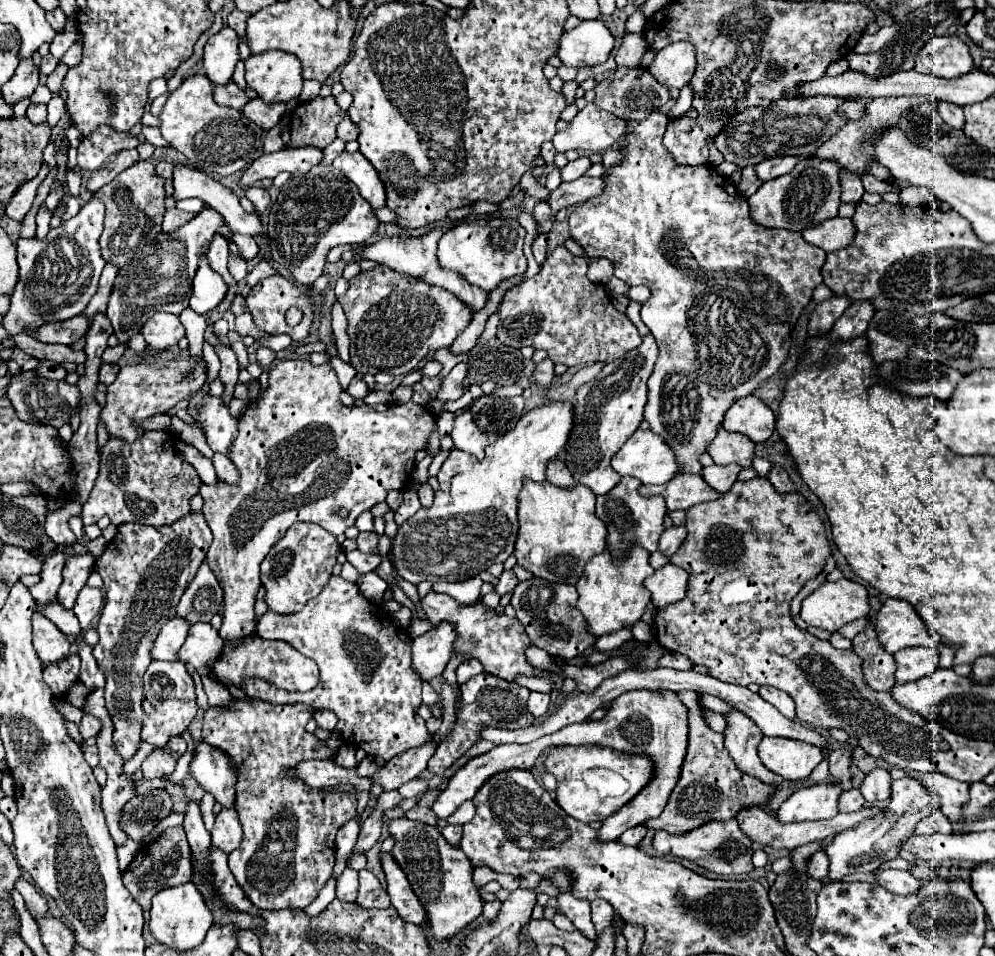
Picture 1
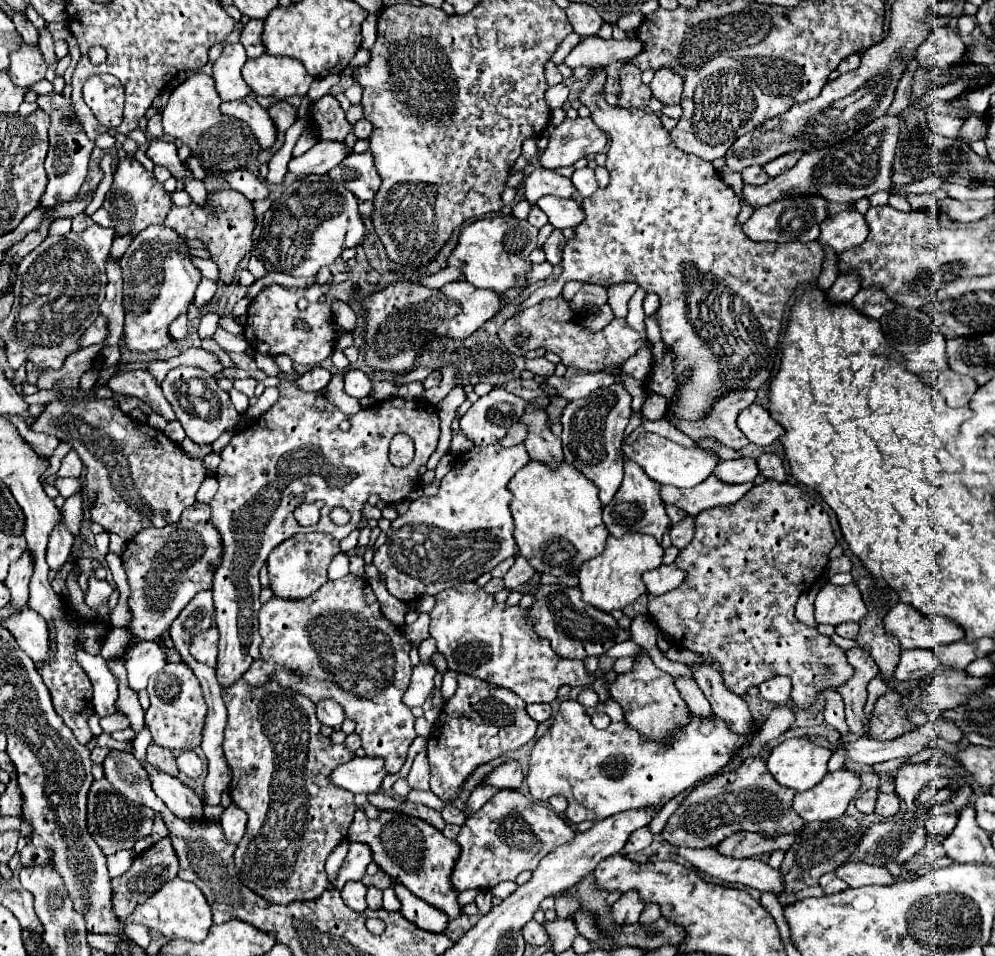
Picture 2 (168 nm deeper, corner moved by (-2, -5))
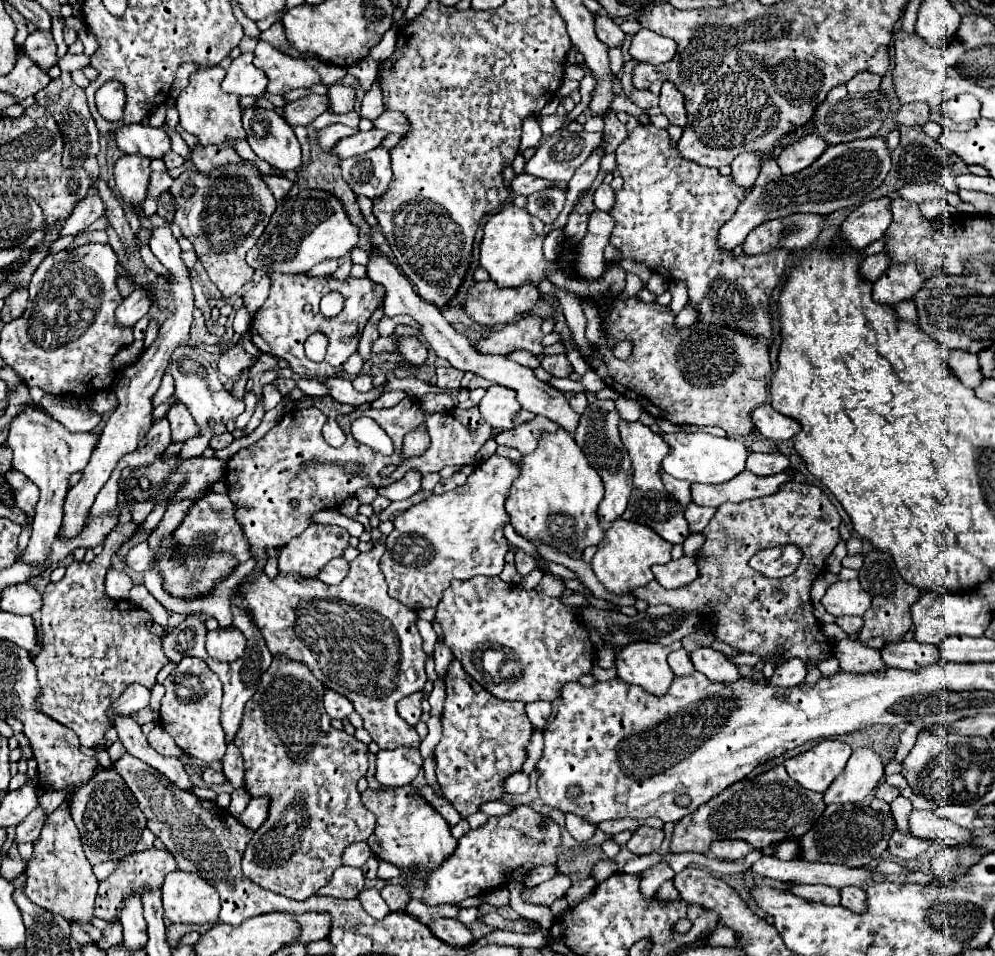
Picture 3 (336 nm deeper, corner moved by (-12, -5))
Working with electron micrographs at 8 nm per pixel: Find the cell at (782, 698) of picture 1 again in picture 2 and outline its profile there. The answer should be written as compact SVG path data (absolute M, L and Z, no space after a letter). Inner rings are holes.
M787 677L767 679L765 683L759 685L759 693L763 699L767 699L775 705L787 705L789 693L791 693L791 679L787 679Z

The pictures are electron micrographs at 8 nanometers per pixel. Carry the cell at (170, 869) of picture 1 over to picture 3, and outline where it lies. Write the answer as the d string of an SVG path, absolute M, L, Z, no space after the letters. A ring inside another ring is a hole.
M147 849L143 853L131 853L125 857L125 863L113 873L109 875L105 881L99 883L99 893L97 893L97 911L95 911L95 917L101 917L101 919L115 919L121 915L123 911L123 901L129 897L129 895L143 895L143 891L155 891L155 889L161 889L163 885L163 879L167 873L173 873L177 871L177 863L175 863L175 855L171 851L161 851L161 849Z

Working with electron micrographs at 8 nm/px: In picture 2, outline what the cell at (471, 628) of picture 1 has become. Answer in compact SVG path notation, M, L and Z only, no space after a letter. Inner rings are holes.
M459 583L459 587L443 589L435 601L429 613L429 633L437 641L437 649L447 659L449 669L457 673L505 687L525 703L551 703L561 685L585 687L597 679L597 673L587 673L583 661L555 655L547 639L533 633L531 619L527 619L529 609L497 603L477 583Z

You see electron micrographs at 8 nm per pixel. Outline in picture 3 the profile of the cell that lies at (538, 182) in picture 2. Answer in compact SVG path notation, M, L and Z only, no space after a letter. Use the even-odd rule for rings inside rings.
M521 173L517 175L513 181L511 181L511 191L517 193L517 195L531 195L531 193L541 193L541 191L547 191L549 187L557 187L561 191L567 191L567 183L565 181L545 181L545 179L539 179L539 177L533 177L533 175L527 175L527 173Z

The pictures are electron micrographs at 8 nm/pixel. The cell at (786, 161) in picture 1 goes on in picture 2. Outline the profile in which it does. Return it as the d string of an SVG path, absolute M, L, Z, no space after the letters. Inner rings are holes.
M793 151L793 153L787 153L787 155L783 155L783 157L767 163L763 169L765 169L765 173L767 173L769 177L777 177L777 175L781 175L783 171L791 169L801 155L803 155L803 153L795 153L795 151Z

